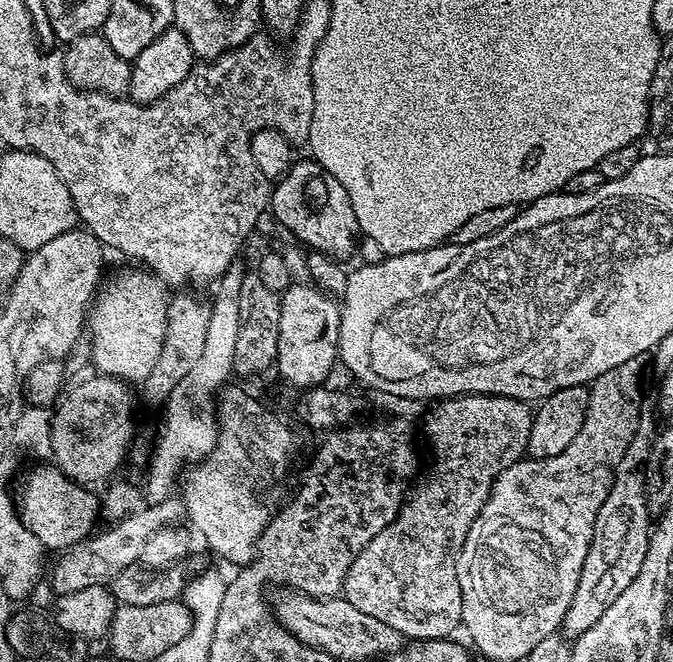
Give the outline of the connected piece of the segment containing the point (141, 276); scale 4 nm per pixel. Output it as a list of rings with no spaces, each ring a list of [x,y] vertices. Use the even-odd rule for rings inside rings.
[[[128,268],[125,272],[110,277],[108,285],[104,284],[99,289],[91,305],[90,315],[86,320],[86,332],[87,335],[92,335],[92,364],[96,367],[93,369],[101,376],[114,376],[125,382],[143,381],[144,377],[150,374],[158,354],[162,354],[162,342],[168,325],[169,301],[164,300],[165,289],[151,271],[140,271],[144,272],[135,272]]]

